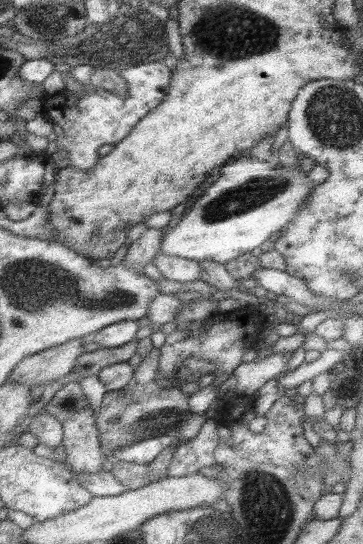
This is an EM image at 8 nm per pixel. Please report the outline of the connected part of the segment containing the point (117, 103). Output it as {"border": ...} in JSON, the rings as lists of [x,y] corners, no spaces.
{"border":[[[148,61],[134,66],[126,67],[120,71],[121,77],[127,82],[127,95],[117,95],[106,89],[68,90],[58,93],[46,93],[42,96],[45,114],[51,114],[52,122],[64,129],[62,138],[53,137],[51,149],[68,153],[68,166],[74,170],[90,170],[99,160],[98,149],[103,145],[116,145],[129,136],[130,131],[145,118],[146,114],[160,104],[170,88],[171,67],[162,61]]]}

